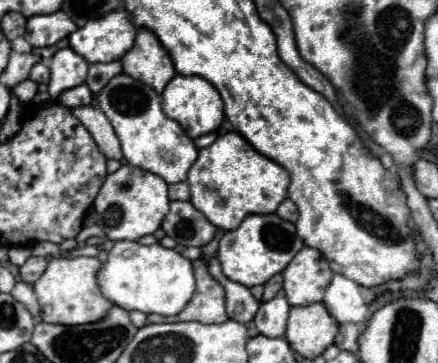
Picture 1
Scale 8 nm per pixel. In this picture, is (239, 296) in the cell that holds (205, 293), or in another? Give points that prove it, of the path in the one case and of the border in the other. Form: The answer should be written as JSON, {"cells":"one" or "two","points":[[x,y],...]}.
{"cells":"two","points":[[206,261],[209,273],[225,290],[226,312],[229,319]]}

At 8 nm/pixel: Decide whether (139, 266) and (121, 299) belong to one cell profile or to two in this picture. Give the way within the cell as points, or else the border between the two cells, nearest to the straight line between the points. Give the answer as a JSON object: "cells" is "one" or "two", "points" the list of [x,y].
{"cells":"one","points":[[114,288]]}

